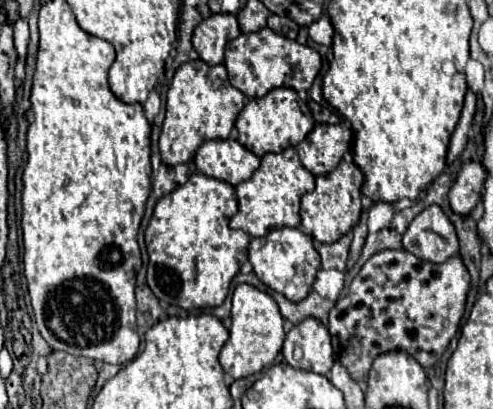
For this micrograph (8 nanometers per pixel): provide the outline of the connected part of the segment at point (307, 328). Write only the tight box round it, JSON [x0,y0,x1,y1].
[282,316,334,374]

